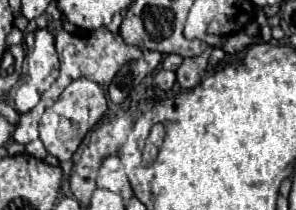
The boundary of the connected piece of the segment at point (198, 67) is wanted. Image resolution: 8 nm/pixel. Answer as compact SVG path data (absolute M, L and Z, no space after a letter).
M204 52L202 56L196 56L196 58L184 58L182 66L176 70L178 84L184 90L194 88L202 80L202 76L206 72L206 66L208 66L208 52Z

